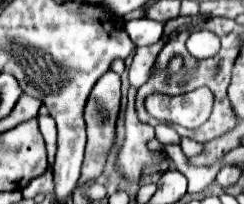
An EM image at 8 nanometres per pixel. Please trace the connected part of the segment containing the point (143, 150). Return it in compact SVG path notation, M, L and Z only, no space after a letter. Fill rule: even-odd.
M131 86L127 94L125 113L126 137L116 155L116 167L126 183L138 183L140 169L156 161L156 155L152 155L146 147L148 141L154 139L154 127L138 119L135 109L136 93L137 88Z

